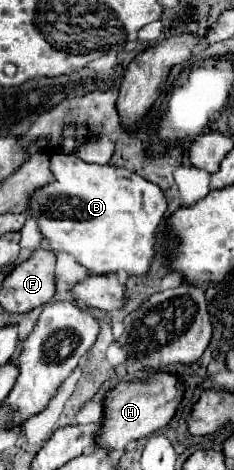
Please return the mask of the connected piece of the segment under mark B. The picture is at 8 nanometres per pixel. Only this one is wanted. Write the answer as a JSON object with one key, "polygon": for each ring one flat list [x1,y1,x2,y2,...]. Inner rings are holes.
{"polygon":[[53,154,51,170,55,174,55,182,51,182,51,186,43,186,43,190,39,190,35,198,31,198,31,216,37,220,43,236,51,242,49,248,53,252,65,250,79,264,83,264,89,272,95,274,109,274,121,270,137,276,147,274,157,254,161,222,167,210,167,200,161,188,125,168,87,164,75,154]]}

